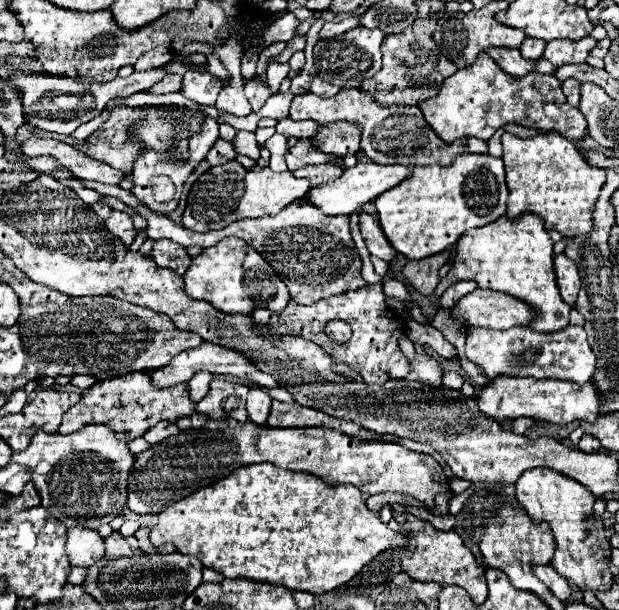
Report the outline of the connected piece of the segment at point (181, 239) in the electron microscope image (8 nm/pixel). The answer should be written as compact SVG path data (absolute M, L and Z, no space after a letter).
M84 181L86 188L95 190L106 196L115 197L133 208L139 210L139 214L143 218L147 218L149 228L147 236L153 240L159 238L169 238L173 242L179 242L183 246L195 246L201 244L205 248L217 244L219 240L227 238L227 236L237 236L241 240L245 240L249 246L253 246L273 268L277 268L277 276L287 284L291 298L297 304L315 304L317 300L341 294L341 292L349 292L355 288L365 286L365 280L361 278L361 258L359 252L353 244L351 238L351 230L349 230L349 216L325 216L319 208L313 208L313 204L309 206L305 198L295 200L293 204L289 204L289 208L285 208L283 212L275 214L275 216L263 216L257 220L239 220L229 224L223 230L217 232L207 232L207 234L199 234L193 230L187 230L179 224L175 224L171 218L165 216L157 216L151 214L145 206L139 206L137 199L130 191L124 190L117 185L102 184L93 181Z

